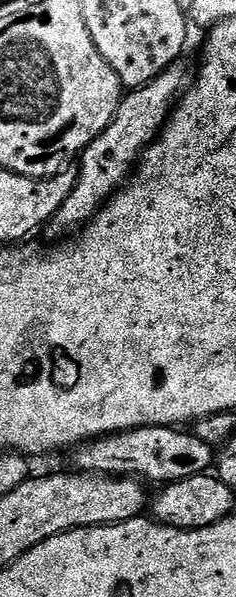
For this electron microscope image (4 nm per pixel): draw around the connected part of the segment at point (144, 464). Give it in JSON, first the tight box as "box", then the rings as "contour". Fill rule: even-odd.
{"box":[73,427,217,485],"contour":[[[138,427],[132,431],[119,431],[115,435],[103,435],[100,439],[79,444],[74,448],[73,455],[74,466],[78,470],[98,475],[125,475],[158,485],[206,475],[217,459],[216,448],[201,441],[201,437],[190,430],[179,427]]]}

